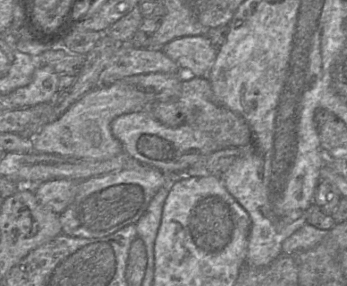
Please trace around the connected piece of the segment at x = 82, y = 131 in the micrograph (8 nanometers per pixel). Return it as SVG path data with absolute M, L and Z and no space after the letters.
M125 82L99 86L33 135L32 151L86 160L111 159L123 152L122 144L111 131L111 122L122 114L146 111L151 103L148 94Z

